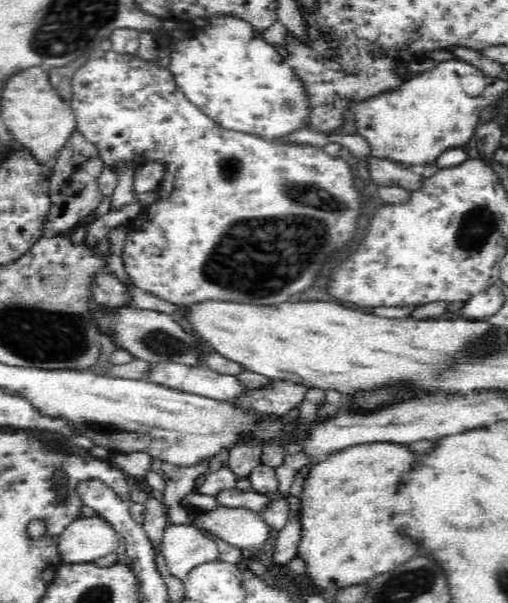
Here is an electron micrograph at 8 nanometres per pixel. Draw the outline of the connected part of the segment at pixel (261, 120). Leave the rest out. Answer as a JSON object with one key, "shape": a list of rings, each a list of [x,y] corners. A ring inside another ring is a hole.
{"shape":[[[209,16],[209,25],[203,27],[196,36],[193,33],[183,41],[173,43],[171,61],[168,69],[174,75],[178,89],[186,98],[200,108],[210,119],[225,122],[227,128],[235,129],[263,137],[266,140],[275,140],[307,129],[311,122],[310,101],[306,94],[306,87],[298,78],[298,73],[290,65],[285,64],[274,45],[264,41],[262,31],[256,30],[251,24],[237,16]]]}

